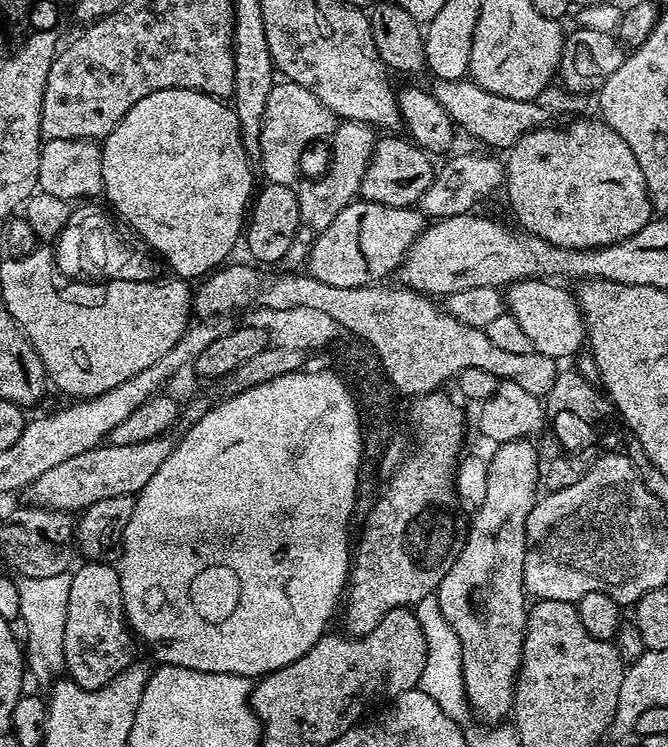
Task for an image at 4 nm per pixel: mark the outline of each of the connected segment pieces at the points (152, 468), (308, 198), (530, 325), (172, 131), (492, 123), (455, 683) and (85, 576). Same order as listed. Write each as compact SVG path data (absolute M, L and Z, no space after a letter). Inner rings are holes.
M167 435L157 440L134 442L130 446L118 446L111 442L104 442L97 448L86 450L69 458L58 466L51 467L46 474L31 484L32 504L37 508L53 508L56 512L79 514L85 508L94 506L94 502L102 502L102 498L118 498L132 496L140 492L150 478L166 462L172 453L174 444Z
M343 121L337 125L333 132L332 158L326 174L316 180L303 180L297 185L296 197L298 198L298 229L295 231L292 252L306 256L312 244L320 236L326 226L330 226L334 218L353 203L359 195L362 176L372 157L376 134L367 124Z
M537 278L507 285L506 308L516 319L518 326L522 326L522 330L530 337L535 351L557 358L575 357L581 351L579 348L583 349L586 344L584 315L580 312L575 295L556 284L559 283L548 278Z
M171 88L170 90L158 90L154 94L146 94L142 102L138 102L114 126L114 130L105 136L102 141L100 153L102 154L102 182L104 183L103 195L108 196L112 203L112 208L157 252L158 255L164 256L164 260L173 268L175 275L180 278L203 278L216 271L229 259L232 247L236 243L241 243L242 233L246 228L246 213L254 199L254 187L252 188L252 168L254 172L253 161L249 160L244 143L240 137L240 123L236 117L235 107L228 108L223 99L215 96L207 96L194 90L185 88Z
M470 78L462 80L438 80L431 81L430 91L434 98L437 99L449 118L452 119L455 127L462 133L469 132L476 140L481 140L483 147L488 150L496 150L492 148L504 148L503 150L511 150L513 146L521 140L528 132L533 132L535 128L543 128L549 123L550 115L546 110L542 110L535 100L518 100L512 98L502 98L498 94L490 94L490 90L482 90L482 86L475 84Z
M434 594L422 598L422 602L414 605L414 611L422 626L422 634L426 634L426 666L422 666L422 678L418 686L426 694L430 694L430 698L434 698L438 706L442 706L442 710L449 718L464 722L464 719L469 719L470 709L462 678L460 633L452 629L450 622L446 622L442 606L438 606L438 598Z
M84 562L71 573L70 602L66 606L66 638L62 638L67 679L86 690L106 686L133 663L134 633L128 627L120 595L120 573L108 562Z

